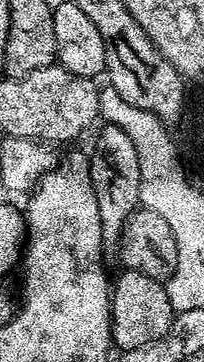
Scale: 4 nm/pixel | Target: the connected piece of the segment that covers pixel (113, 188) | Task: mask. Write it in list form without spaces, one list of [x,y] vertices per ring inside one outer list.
[[[108,123],[97,135],[96,146],[90,149],[90,175],[94,183],[94,199],[98,199],[102,239],[106,243],[119,242],[128,217],[141,208],[142,173],[138,167],[138,151],[134,143],[130,143],[130,135],[115,123]]]

